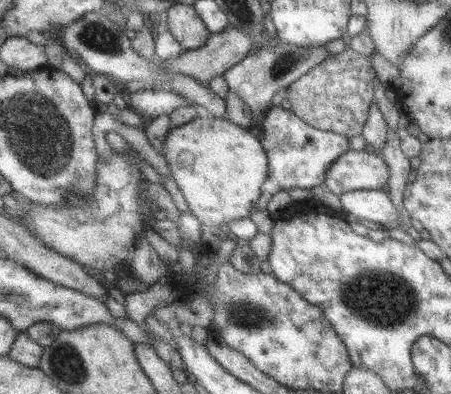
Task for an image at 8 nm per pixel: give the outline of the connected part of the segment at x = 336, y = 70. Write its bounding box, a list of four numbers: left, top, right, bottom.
[287,46,375,139]

